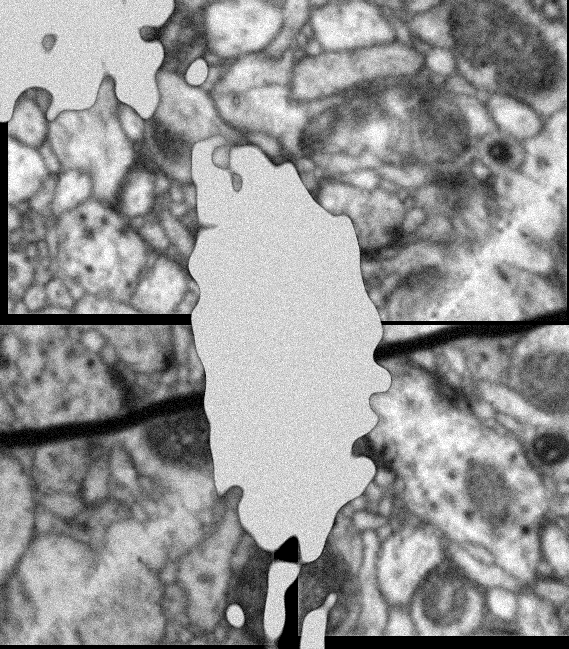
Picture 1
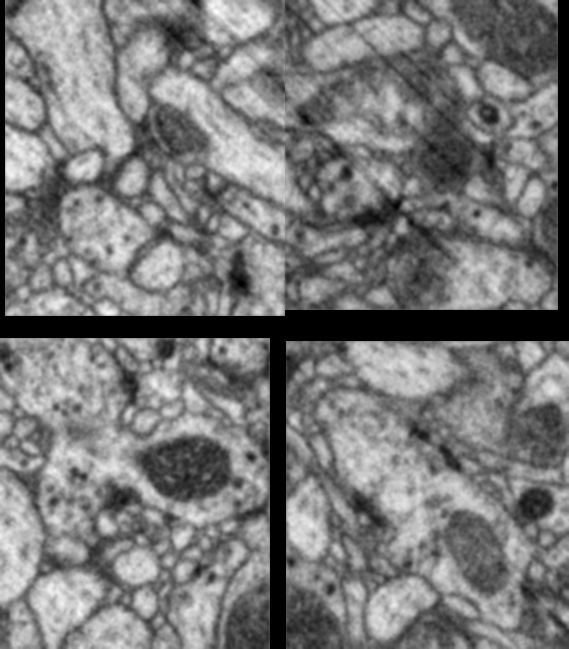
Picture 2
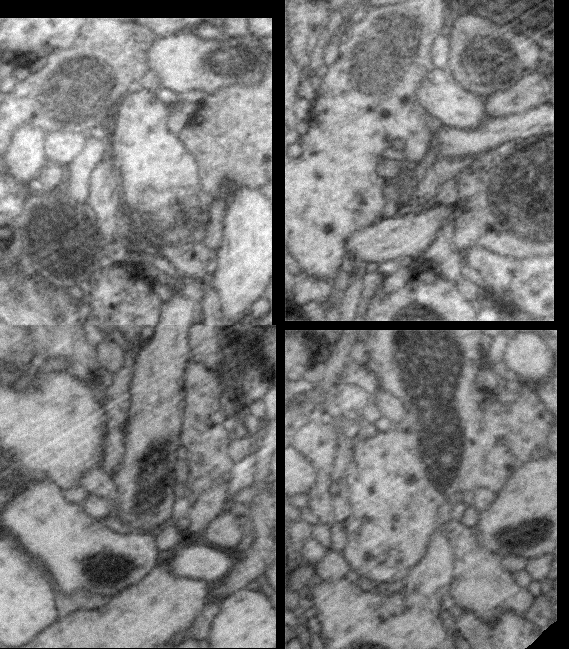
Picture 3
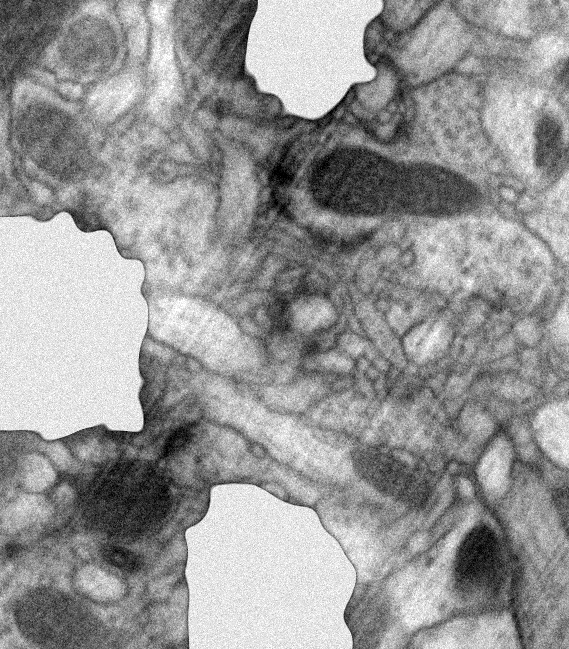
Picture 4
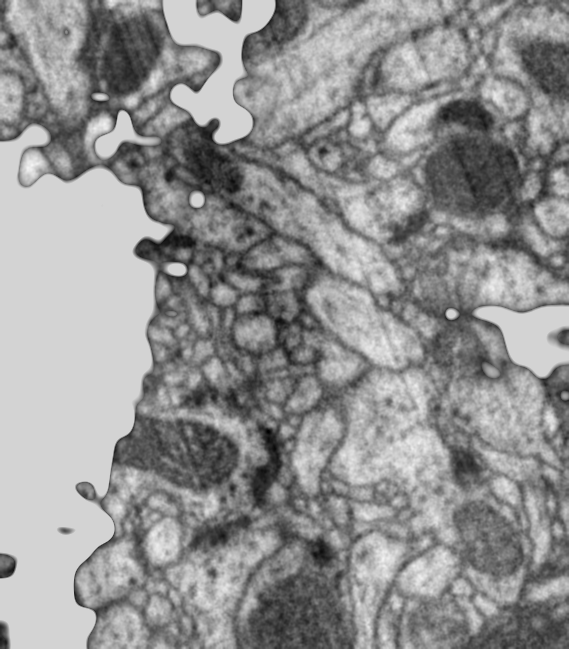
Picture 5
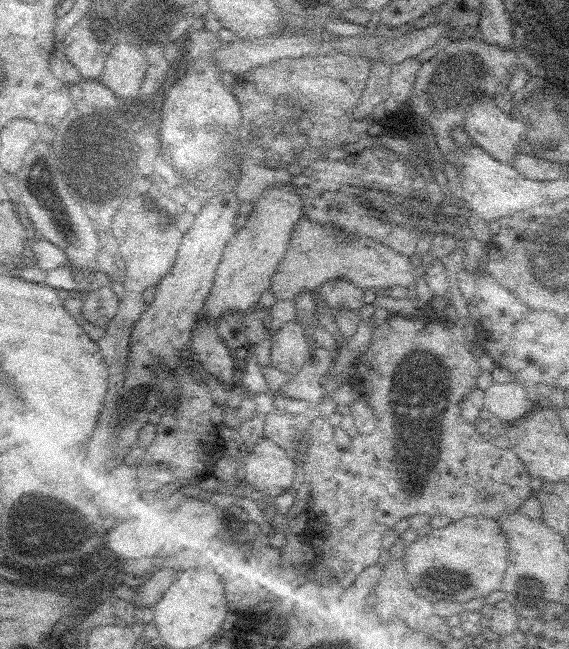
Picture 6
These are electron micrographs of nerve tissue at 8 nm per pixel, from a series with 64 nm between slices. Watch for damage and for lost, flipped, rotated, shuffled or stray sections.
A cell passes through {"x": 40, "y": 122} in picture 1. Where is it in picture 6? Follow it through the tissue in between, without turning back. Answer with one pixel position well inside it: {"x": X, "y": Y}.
{"x": 108, "y": 647}

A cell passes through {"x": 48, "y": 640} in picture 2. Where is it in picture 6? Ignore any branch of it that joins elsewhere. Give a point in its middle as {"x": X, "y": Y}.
{"x": 544, "y": 446}

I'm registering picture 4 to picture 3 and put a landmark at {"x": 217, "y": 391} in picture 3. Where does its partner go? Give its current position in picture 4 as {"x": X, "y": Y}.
{"x": 335, "y": 399}

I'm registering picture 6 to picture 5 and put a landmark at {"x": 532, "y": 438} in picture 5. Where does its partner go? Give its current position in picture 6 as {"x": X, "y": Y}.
{"x": 348, "y": 56}

